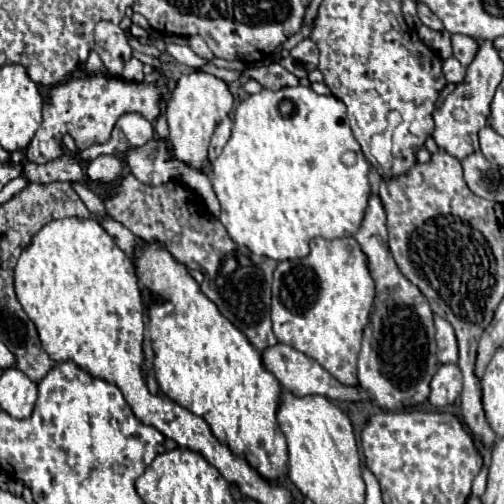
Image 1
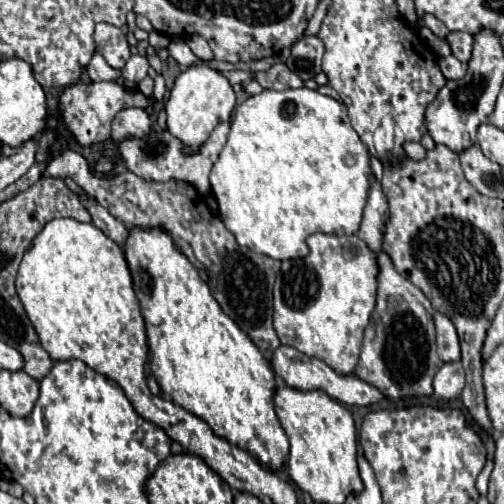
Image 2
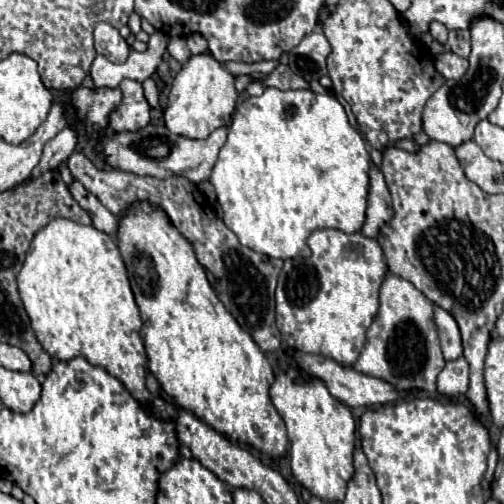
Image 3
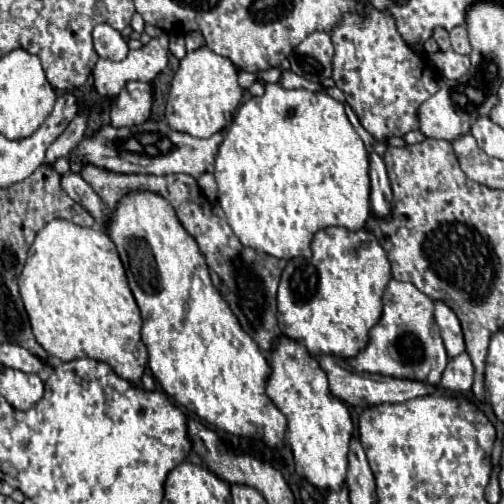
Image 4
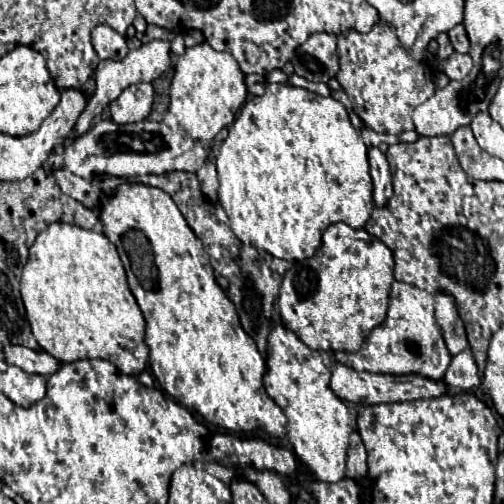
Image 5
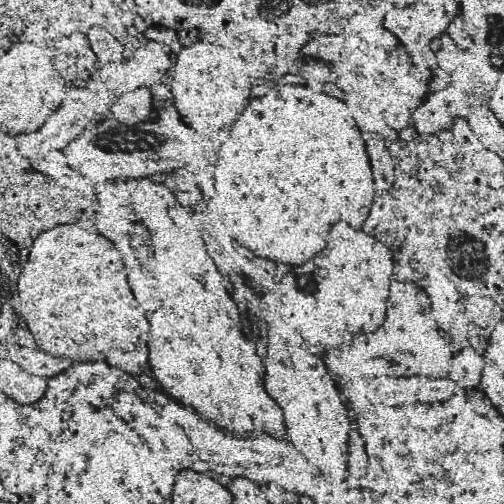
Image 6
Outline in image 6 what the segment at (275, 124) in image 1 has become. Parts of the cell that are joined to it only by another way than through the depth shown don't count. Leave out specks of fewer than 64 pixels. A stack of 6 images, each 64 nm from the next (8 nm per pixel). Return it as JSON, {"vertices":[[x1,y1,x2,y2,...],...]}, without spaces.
{"vertices":[[272,84,266,96,250,100,232,126,224,126,206,136,194,132,192,140,186,134,186,128,190,126,180,118,180,114,177,120,172,121,172,117,168,118,164,112,159,120,178,136,182,150,192,152,192,157,195,157,195,163,182,168,192,172,198,188,201,171,215,171,217,175,218,167,218,190,208,204,220,213,206,208,206,216,212,222,224,224,230,236,250,248,256,256,284,260,288,264,304,264,316,256,316,252,326,248,326,236,336,220,344,218,350,226,360,228,374,204,376,190,364,134,350,124,348,106,342,100,316,92,310,86]]}

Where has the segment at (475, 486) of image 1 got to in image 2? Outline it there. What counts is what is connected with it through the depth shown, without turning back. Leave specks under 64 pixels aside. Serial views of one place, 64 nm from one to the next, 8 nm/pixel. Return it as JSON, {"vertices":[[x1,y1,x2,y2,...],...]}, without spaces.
{"vertices":[[490,460,490,462,486,462,486,464,484,464,484,468,482,468,482,472,480,472,480,474,478,474,478,478,476,478,476,490,480,492,480,496,486,496,486,490,488,490,488,478,490,478,492,466,494,466,494,462,492,462,492,460]]}

